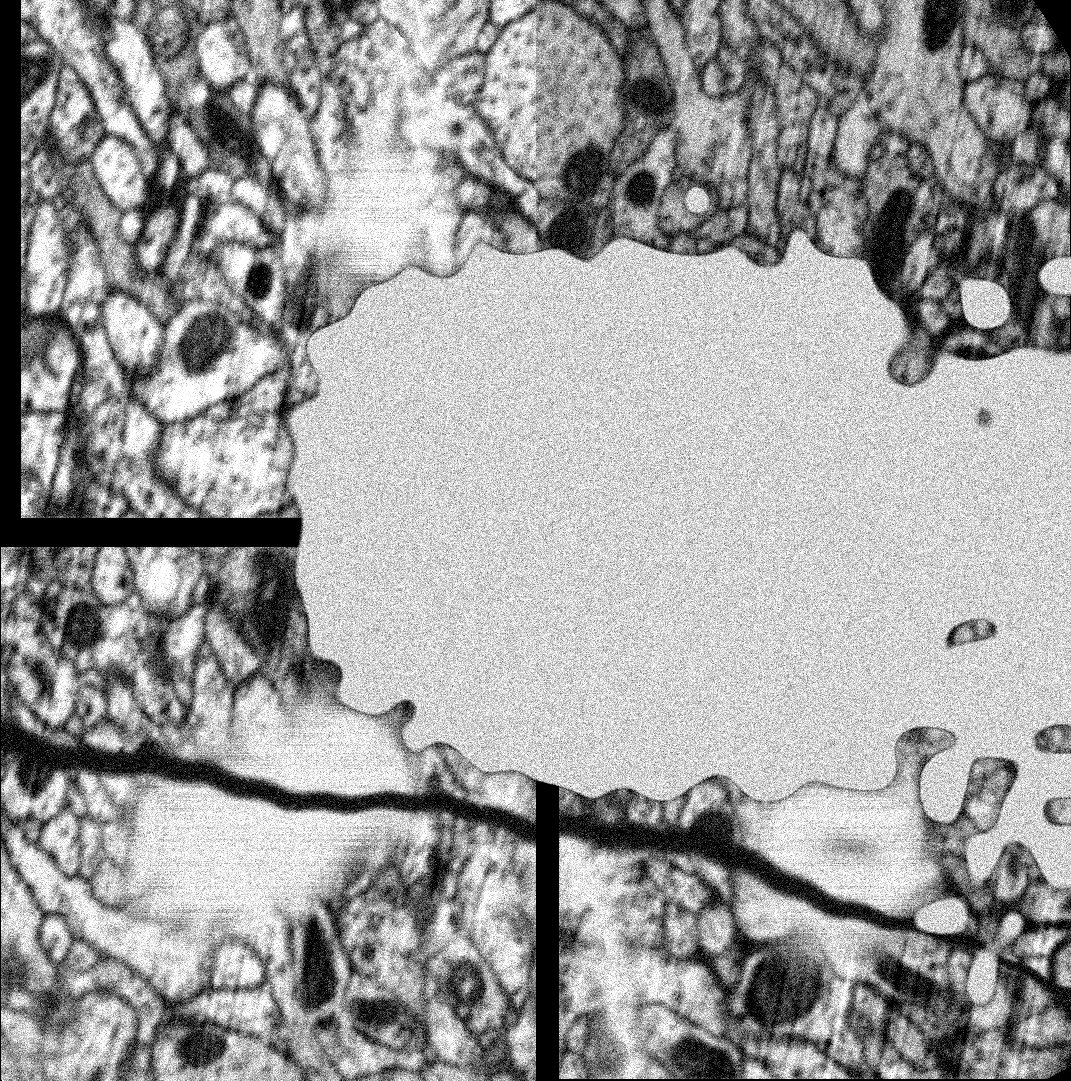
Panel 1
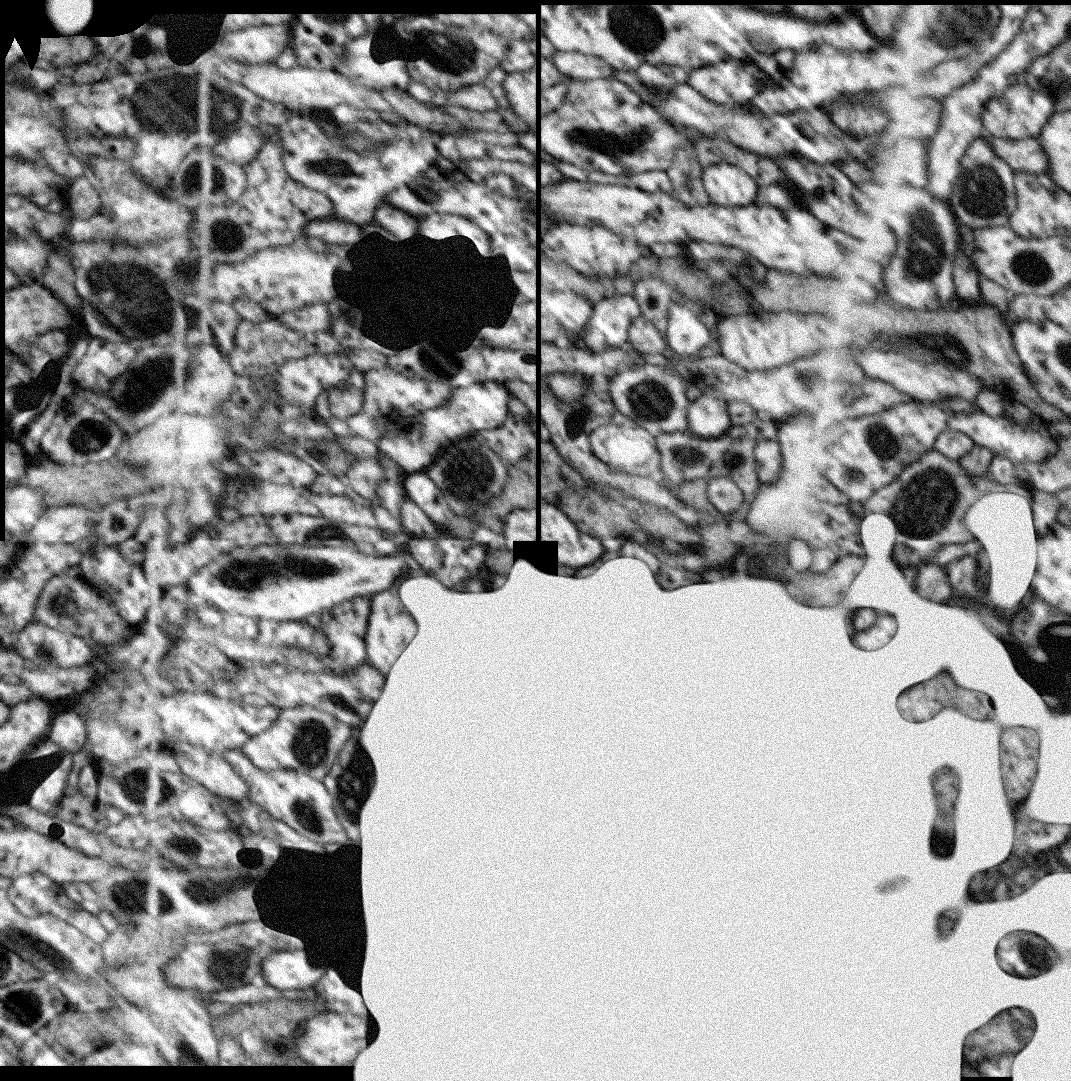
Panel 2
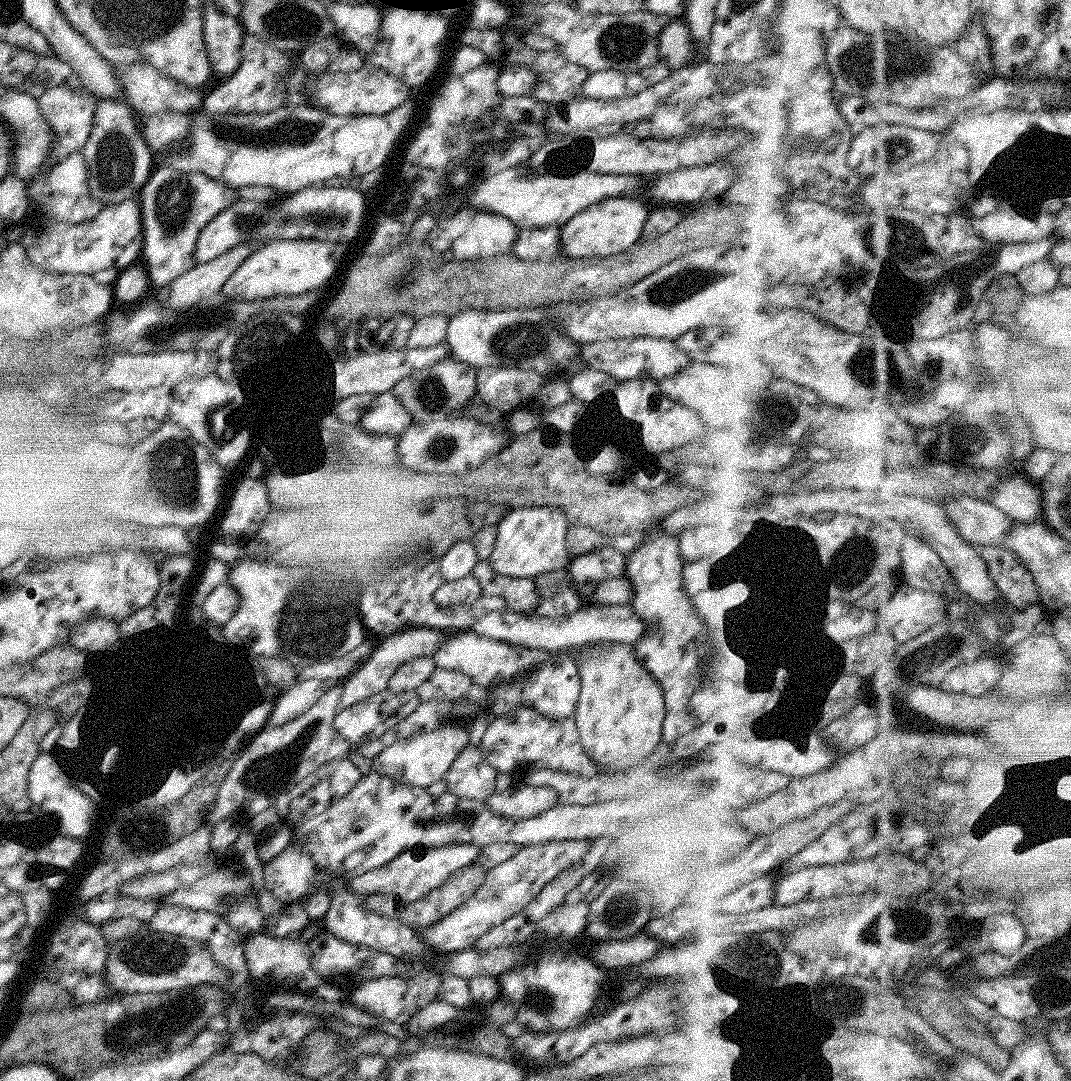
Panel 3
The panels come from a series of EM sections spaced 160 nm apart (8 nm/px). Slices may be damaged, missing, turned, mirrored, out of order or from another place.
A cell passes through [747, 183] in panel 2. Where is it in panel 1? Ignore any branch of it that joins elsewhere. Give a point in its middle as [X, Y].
[113, 577]

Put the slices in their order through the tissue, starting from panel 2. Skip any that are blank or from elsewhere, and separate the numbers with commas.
2, 3, 1

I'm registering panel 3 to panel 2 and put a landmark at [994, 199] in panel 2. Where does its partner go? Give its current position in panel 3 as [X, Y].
[103, 184]

